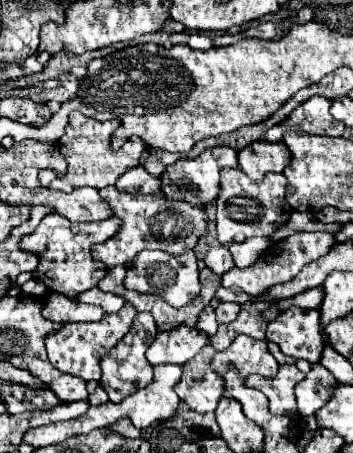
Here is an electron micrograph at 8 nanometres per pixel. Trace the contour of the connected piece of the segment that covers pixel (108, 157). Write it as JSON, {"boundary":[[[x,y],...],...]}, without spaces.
{"boundary":[[[81,113],[71,115],[69,117],[69,125],[65,129],[65,135],[59,139],[59,149],[65,155],[67,163],[69,163],[69,171],[63,177],[57,177],[55,181],[51,181],[49,189],[55,191],[63,191],[63,193],[71,193],[77,187],[95,187],[95,189],[103,189],[109,185],[115,185],[115,181],[131,167],[139,165],[139,157],[145,149],[143,141],[139,137],[131,137],[123,143],[123,147],[119,151],[113,151],[109,145],[111,133],[121,125],[121,121],[95,121],[95,119],[87,119]]]}

